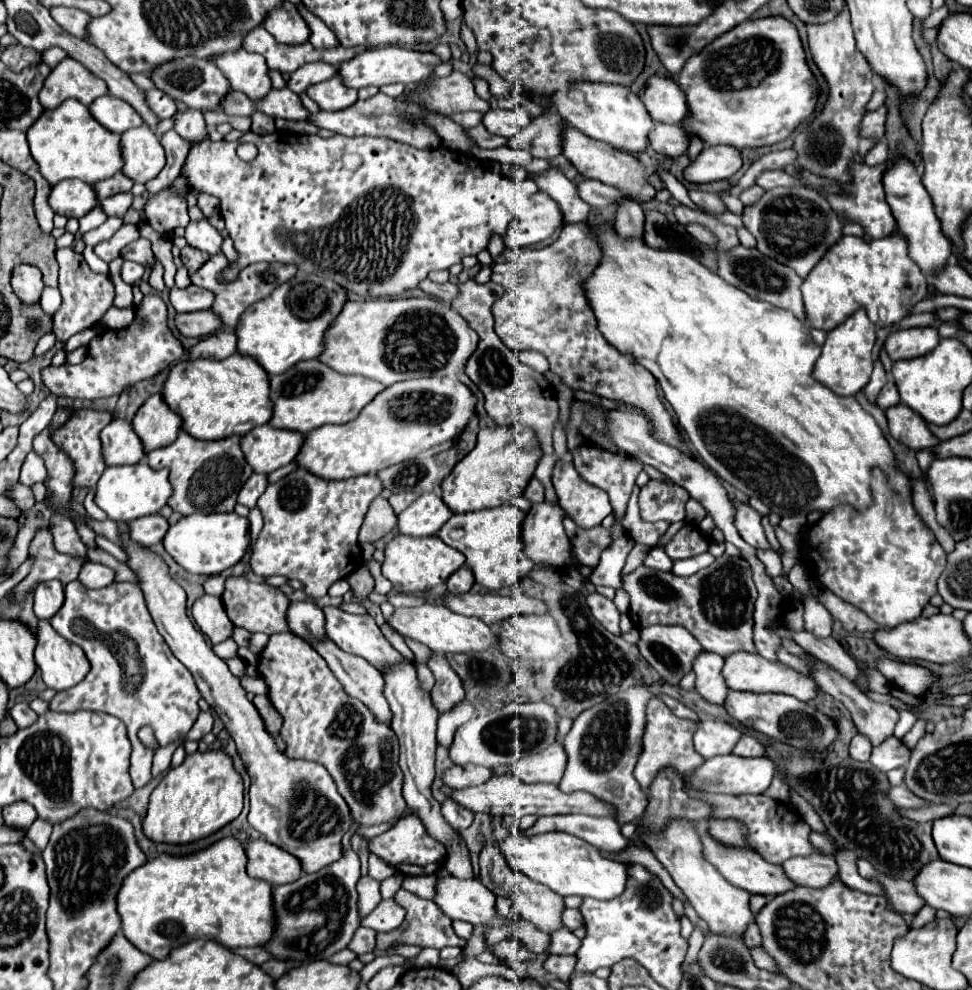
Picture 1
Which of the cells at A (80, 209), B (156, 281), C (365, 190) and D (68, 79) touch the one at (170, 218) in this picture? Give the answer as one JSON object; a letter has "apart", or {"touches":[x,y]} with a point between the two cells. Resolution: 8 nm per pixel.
{"A":"apart","B":"apart","C":{"touches":[187,180]},"D":"apart"}

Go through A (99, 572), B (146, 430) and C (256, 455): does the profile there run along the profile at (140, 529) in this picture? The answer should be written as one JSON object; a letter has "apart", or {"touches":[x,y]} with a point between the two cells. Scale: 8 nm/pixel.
{"A":"apart","B":"apart","C":"apart"}

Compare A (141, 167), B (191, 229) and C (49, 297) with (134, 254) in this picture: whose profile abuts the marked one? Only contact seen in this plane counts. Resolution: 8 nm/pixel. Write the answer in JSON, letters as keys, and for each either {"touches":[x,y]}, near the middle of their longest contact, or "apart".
{"A":"apart","B":"apart","C":"apart"}

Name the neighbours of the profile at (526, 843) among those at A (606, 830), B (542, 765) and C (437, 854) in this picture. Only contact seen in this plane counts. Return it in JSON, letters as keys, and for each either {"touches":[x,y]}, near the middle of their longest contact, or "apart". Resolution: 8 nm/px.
{"A":{"touches":[571,834]},"B":"apart","C":"apart"}

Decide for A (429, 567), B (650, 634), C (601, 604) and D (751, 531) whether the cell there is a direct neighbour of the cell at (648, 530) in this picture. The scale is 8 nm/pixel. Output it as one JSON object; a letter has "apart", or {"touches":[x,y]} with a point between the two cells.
{"A":"apart","B":"apart","C":"apart","D":"apart"}

